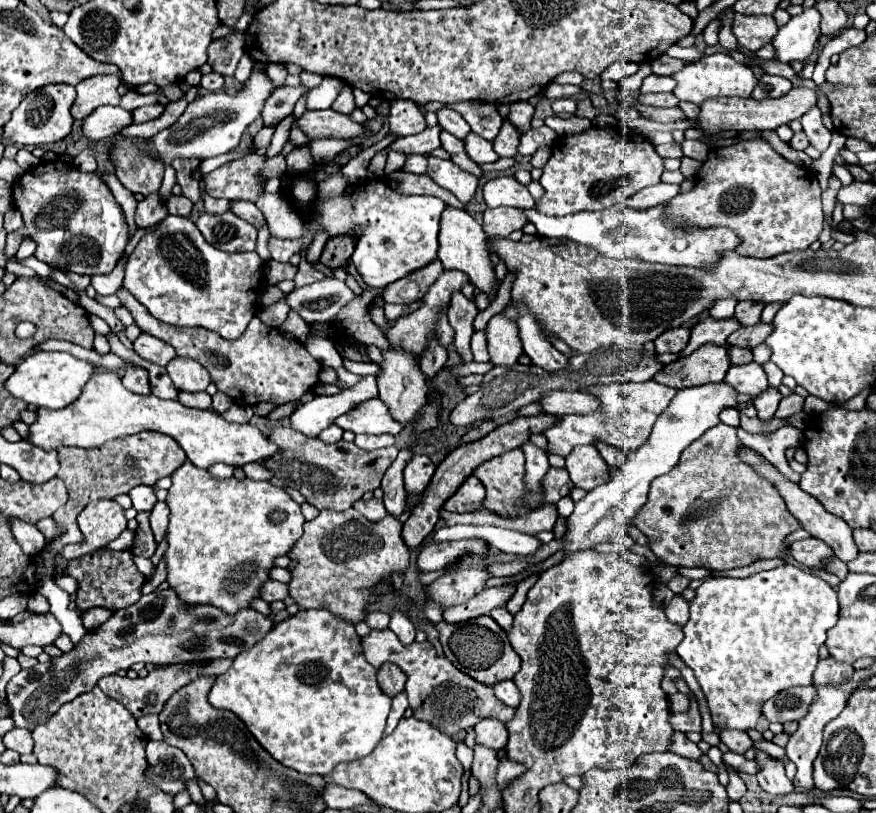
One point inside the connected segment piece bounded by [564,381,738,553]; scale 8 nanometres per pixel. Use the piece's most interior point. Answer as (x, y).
(606, 511)

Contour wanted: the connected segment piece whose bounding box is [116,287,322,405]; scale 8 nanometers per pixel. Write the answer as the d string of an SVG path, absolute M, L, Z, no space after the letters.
M120 287L116 295L120 297L122 305L128 307L136 325L144 333L170 343L176 349L176 355L192 357L202 367L206 367L216 389L230 395L236 403L256 405L262 401L276 401L282 405L300 399L312 385L318 383L318 371L322 369L322 365L306 351L306 347L298 341L286 339L282 333L278 333L278 329L264 325L258 317L252 317L240 339L228 341L204 327L180 329L168 323L160 323L156 317L150 315L146 307L140 305L136 297L130 295L130 291L124 291L124 287Z

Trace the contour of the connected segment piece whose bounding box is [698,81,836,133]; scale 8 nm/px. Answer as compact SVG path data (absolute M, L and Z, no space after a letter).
M824 81L822 85L818 85L816 89L806 89L806 87L794 87L790 89L788 95L780 97L780 99L740 99L740 97L722 97L722 99L708 99L702 103L700 107L700 127L708 133L718 133L718 131L726 131L726 129L734 129L734 131L774 131L780 125L786 125L794 119L800 119L806 111L810 111L812 107L816 107L818 99L824 95L828 95L830 91L834 91L836 87L832 87L832 83Z

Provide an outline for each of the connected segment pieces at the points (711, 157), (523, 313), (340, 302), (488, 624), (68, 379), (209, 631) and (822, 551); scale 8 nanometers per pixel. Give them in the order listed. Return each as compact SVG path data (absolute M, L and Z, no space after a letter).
M748 139L748 141L740 141L736 145L730 145L730 147L712 149L708 153L708 159L702 163L702 167L700 167L700 171L696 175L694 187L690 191L684 191L684 193L678 193L676 197L672 197L670 203L664 205L664 211L668 211L668 215L672 215L672 219L680 219L680 223L688 223L688 227L728 227L728 229L736 231L736 235L740 235L740 239L742 239L740 247L736 247L736 251L740 255L746 255L746 257L774 257L774 255L788 253L788 251L794 251L794 249L808 249L818 239L818 235L822 231L822 223L824 223L820 193L822 193L822 189L818 185L818 179L816 179L816 175L810 169L796 167L794 163L786 161L764 139Z
M520 307L518 327L520 327L520 339L524 345L524 353L532 359L534 365L546 369L548 373L564 369L568 365L568 357L562 355L560 351L556 351L552 347L552 343L542 339L540 329L538 329L536 321L532 319L532 315L526 311L526 307Z
M326 275L322 281L294 289L292 293L286 295L286 301L292 309L300 313L300 317L306 323L314 321L332 323L336 321L340 309L346 307L356 297L358 295L346 285L346 281Z
M476 617L464 623L436 623L438 639L444 647L444 655L460 667L466 675L480 683L494 685L504 679L512 679L520 669L520 657L512 649L506 631L492 617Z
M38 351L28 355L18 367L16 371L8 377L6 391L22 401L26 401L28 405L36 405L36 407L46 407L46 409L62 409L66 405L70 405L72 401L78 399L82 387L86 385L86 381L90 379L94 367L82 359L76 359L70 353L60 353L60 351Z
M172 587L164 591L152 591L148 595L142 595L138 603L126 609L114 611L114 615L100 625L98 629L88 631L82 641L68 653L62 653L60 657L50 659L48 663L38 663L32 669L22 669L18 675L14 675L6 687L8 703L12 705L12 721L16 727L34 729L38 717L42 715L54 715L64 703L76 699L80 693L92 691L92 687L98 683L98 679L112 675L120 669L130 669L134 663L152 663L156 667L172 665L172 663L190 663L190 661L208 661L216 657L236 657L238 653L250 649L254 643L258 643L264 635L268 635L274 629L274 621L268 615L262 615L254 609L238 611L236 615L224 615L224 611L216 611L216 607L200 605L200 607L184 607L180 603L180 597Z
M808 537L804 541L794 541L790 545L790 555L806 565L808 569L822 569L822 571L828 571L828 573L834 573L841 581L846 577L848 573L847 564L840 559L836 559L834 551L820 539L816 537Z

